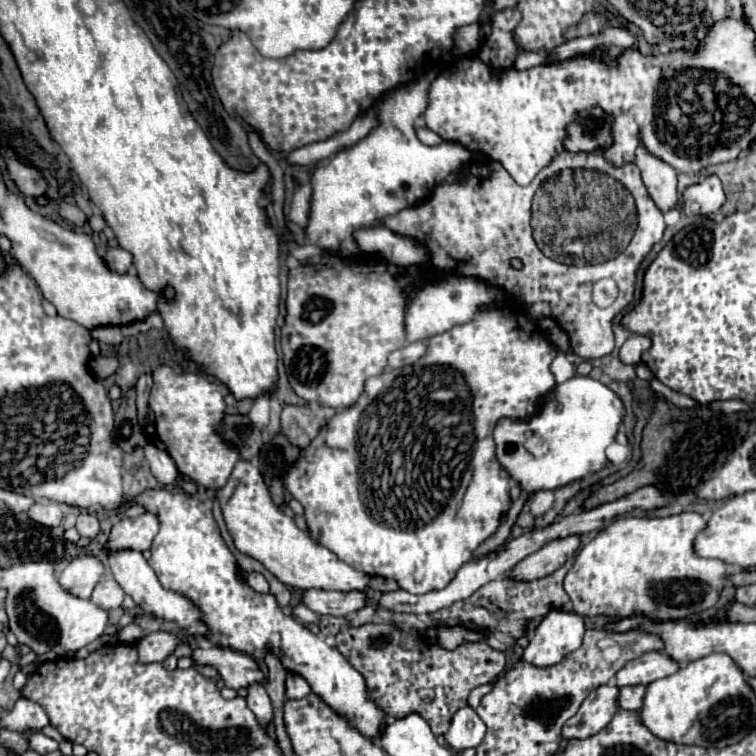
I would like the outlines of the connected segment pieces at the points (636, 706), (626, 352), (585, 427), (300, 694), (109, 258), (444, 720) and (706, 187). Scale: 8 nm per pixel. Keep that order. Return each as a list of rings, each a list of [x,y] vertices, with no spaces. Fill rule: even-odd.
[[[624,686],[620,688],[618,694],[618,706],[622,710],[640,710],[642,708],[642,698],[644,698],[644,686]]]
[[[630,336],[624,342],[622,350],[620,350],[620,360],[626,362],[626,364],[632,364],[632,366],[640,364],[640,356],[648,348],[650,348],[650,338],[646,338],[646,336]]]
[[[575,376],[568,382],[558,384],[554,392],[546,396],[538,416],[528,422],[500,420],[496,424],[496,456],[506,472],[518,480],[522,490],[532,494],[540,490],[554,490],[606,466],[608,460],[604,450],[614,442],[622,416],[624,406],[608,386],[590,376]],[[526,436],[542,436],[548,440],[550,450],[544,458],[538,460],[524,448]]]
[[[288,672],[288,676],[286,676],[286,698],[304,698],[308,694],[310,694],[308,682],[302,676]]]
[[[110,248],[104,260],[116,272],[126,272],[132,266],[132,254],[122,248]]]
[[[364,624],[360,628],[346,628],[336,634],[336,650],[342,652],[342,656],[366,678],[370,698],[386,712],[388,718],[406,718],[410,714],[420,714],[432,728],[434,736],[446,734],[452,722],[452,716],[456,714],[458,708],[466,706],[468,694],[482,684],[496,682],[500,672],[506,666],[506,658],[502,652],[492,650],[486,642],[482,644],[462,644],[456,650],[442,650],[438,646],[428,646],[420,642],[418,632],[414,630],[402,630],[396,624]],[[420,688],[432,688],[434,690],[434,700],[426,702],[418,696]]]
[[[706,176],[702,182],[686,186],[682,192],[682,210],[686,216],[708,216],[724,204],[724,190],[718,176]]]

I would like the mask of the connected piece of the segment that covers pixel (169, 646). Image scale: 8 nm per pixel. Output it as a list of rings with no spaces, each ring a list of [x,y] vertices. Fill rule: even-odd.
[[[152,632],[146,634],[142,640],[138,640],[138,658],[140,662],[164,662],[178,646],[182,640],[176,634],[170,632]]]

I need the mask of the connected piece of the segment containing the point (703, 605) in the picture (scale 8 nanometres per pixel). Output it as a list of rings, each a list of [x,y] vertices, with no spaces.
[[[682,512],[666,518],[622,516],[614,520],[580,550],[574,566],[564,578],[564,590],[572,600],[574,612],[580,616],[606,618],[644,614],[654,620],[678,620],[682,616],[700,616],[702,612],[714,608],[726,582],[726,564],[720,560],[702,560],[694,554],[692,542],[704,526],[706,520],[696,512]]]

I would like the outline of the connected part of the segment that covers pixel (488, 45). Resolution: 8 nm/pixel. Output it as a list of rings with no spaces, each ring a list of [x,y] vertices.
[[[508,8],[504,12],[492,14],[492,34],[484,42],[484,52],[480,50],[480,58],[488,64],[492,64],[496,70],[512,68],[518,48],[512,40],[512,30],[516,28],[520,20],[520,12],[516,8]]]

